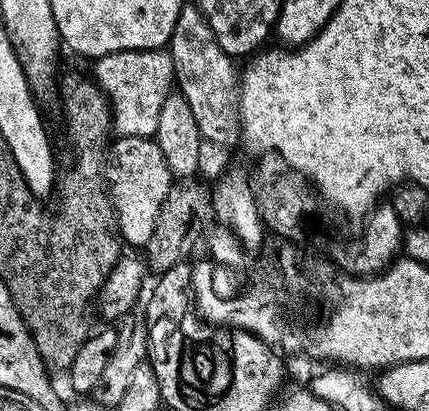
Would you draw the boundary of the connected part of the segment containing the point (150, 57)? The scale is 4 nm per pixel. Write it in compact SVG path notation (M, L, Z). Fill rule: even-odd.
M130 49L95 60L95 84L110 101L113 130L123 137L151 137L156 131L160 111L175 79L173 61L164 49Z

